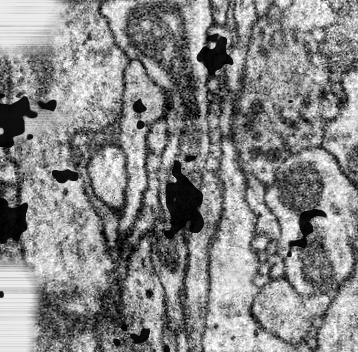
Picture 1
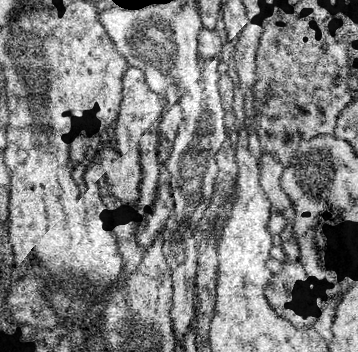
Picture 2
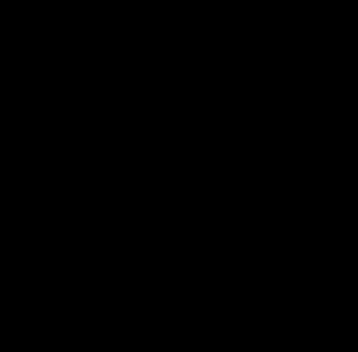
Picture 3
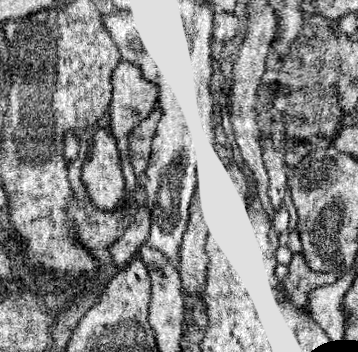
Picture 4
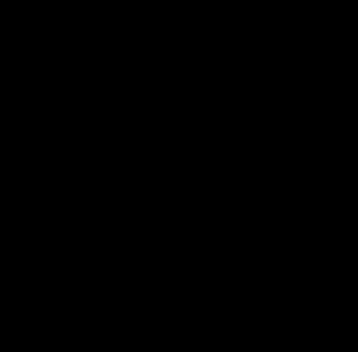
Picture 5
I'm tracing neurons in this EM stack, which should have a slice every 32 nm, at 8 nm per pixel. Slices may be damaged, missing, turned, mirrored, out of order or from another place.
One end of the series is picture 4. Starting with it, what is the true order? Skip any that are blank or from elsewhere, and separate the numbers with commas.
4, 2, 1

